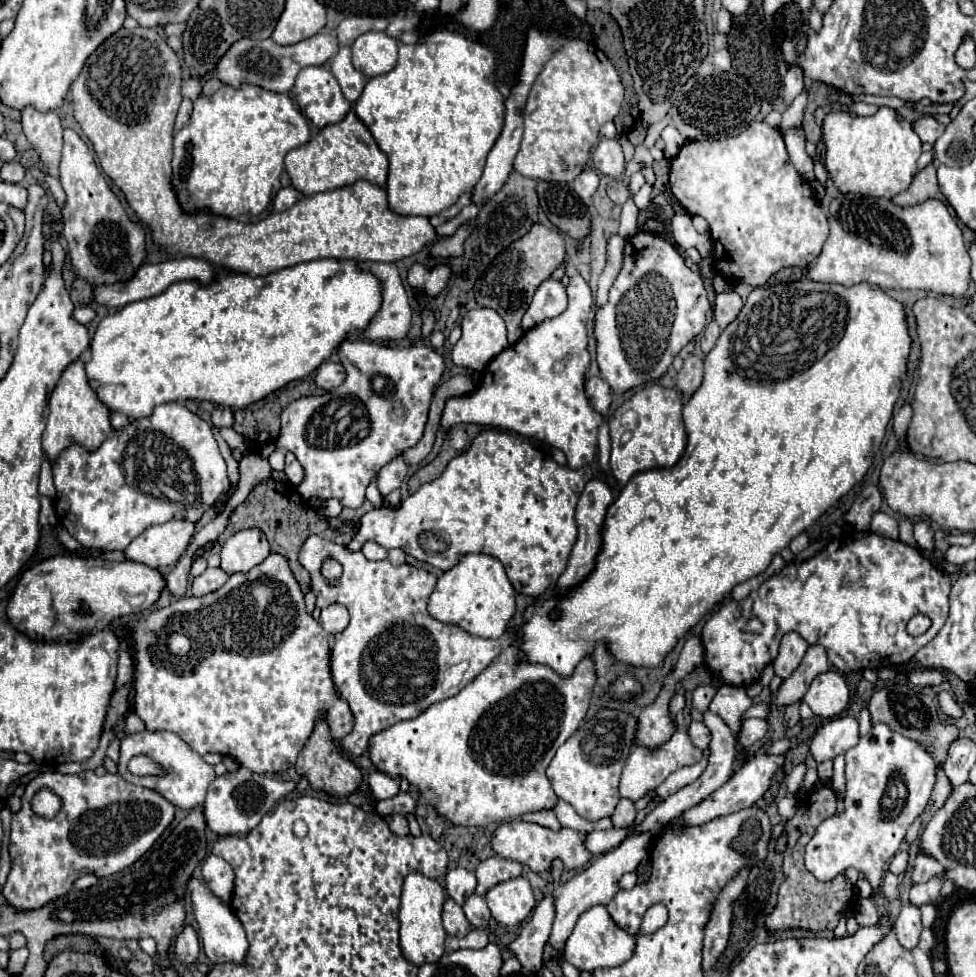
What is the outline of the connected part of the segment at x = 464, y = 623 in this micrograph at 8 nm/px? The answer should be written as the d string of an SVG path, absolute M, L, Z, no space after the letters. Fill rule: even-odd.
M469 553L439 577L427 609L437 621L459 625L471 635L499 639L505 633L509 619L515 615L515 591L501 561L483 553Z

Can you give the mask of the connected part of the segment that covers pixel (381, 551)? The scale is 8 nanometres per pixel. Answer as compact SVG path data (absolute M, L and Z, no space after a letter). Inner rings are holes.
M365 543L361 551L371 561L379 561L379 559L385 559L387 557L387 549L381 547L381 545L377 545L377 543Z

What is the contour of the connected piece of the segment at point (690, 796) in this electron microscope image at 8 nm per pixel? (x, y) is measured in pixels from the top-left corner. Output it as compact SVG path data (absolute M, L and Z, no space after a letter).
M705 711L703 713L703 723L707 725L707 729L711 731L711 743L709 743L709 757L707 757L707 769L701 773L701 777L695 781L695 783L691 783L691 785L687 785L687 787L683 787L681 791L677 791L675 795L671 795L667 801L661 801L661 803L657 803L655 807L651 807L649 809L649 817L645 815L645 819L643 819L643 823L637 827L637 831L661 831L671 819L675 819L677 815L681 815L685 809L691 809L693 805L699 805L705 797L709 797L713 791L717 791L731 775L733 775L733 771L735 771L735 737L733 737L733 733L731 733L731 729L725 725L725 721L719 717L719 715L715 715L715 713L711 713L711 711Z

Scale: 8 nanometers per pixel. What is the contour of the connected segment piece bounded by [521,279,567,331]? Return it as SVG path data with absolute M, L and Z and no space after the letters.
M547 279L535 291L529 309L525 311L525 315L521 319L521 329L529 331L531 327L539 325L541 321L561 315L565 309L567 309L567 295L565 295L563 281Z

